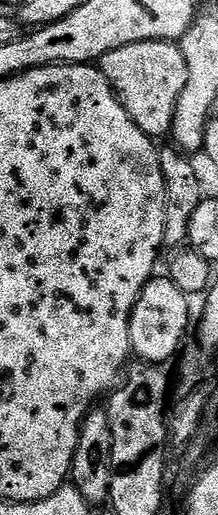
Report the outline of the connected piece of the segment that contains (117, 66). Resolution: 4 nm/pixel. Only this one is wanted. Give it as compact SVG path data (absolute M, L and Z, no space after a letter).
M147 40L110 50L98 67L115 90L120 105L142 131L153 138L167 137L172 131L174 114L186 86L186 58L179 43L170 40Z

